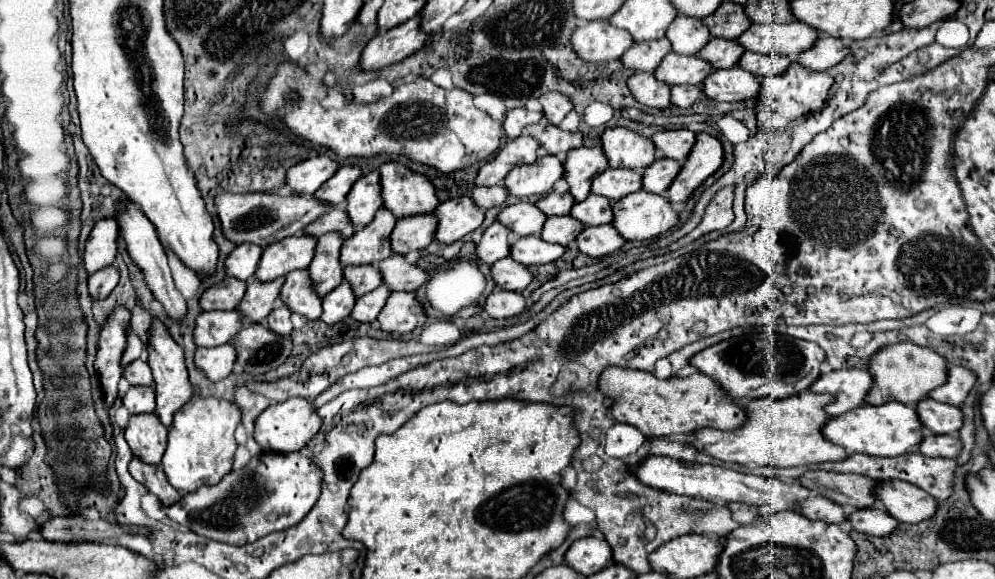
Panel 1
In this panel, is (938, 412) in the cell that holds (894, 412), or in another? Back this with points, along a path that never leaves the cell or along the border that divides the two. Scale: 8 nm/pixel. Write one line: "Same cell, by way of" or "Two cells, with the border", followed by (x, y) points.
Two cells, with the border (915, 406), (915, 410), (918, 412), (920, 421), (922, 421), (925, 428)

